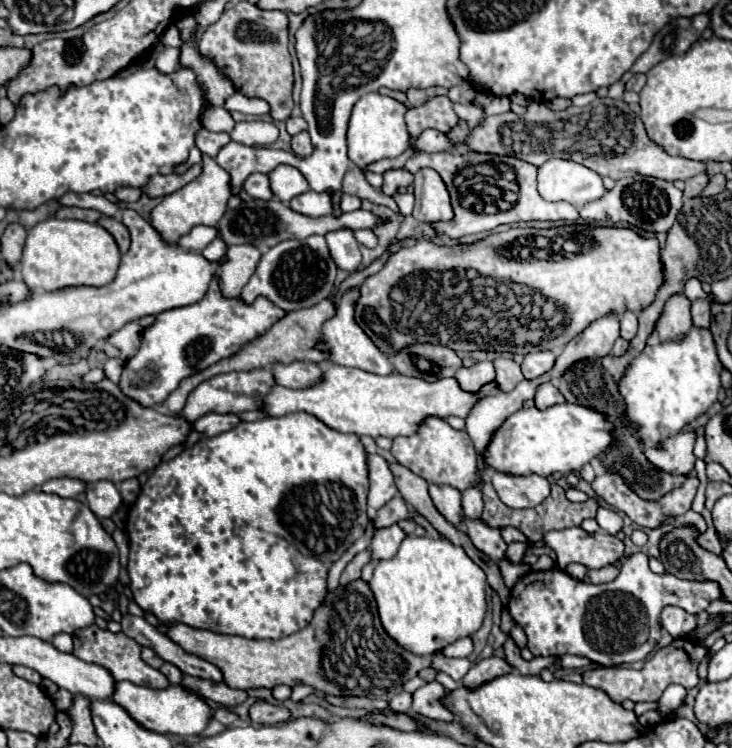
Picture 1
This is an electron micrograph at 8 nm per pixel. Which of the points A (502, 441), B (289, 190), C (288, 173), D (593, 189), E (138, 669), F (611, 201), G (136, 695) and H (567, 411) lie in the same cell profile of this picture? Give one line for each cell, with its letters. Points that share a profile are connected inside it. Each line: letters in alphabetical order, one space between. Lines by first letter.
A H
B C
D
E
F
G

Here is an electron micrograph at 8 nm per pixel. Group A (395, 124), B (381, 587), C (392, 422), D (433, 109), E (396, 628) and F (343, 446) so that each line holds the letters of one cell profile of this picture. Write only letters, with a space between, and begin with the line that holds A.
A
B E
C
D
F

